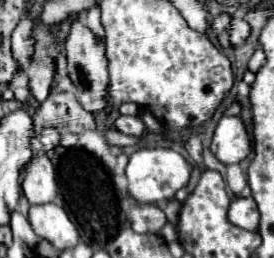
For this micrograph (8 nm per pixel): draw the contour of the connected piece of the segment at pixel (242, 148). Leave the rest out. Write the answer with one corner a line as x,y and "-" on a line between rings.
223,116
219,120
211,142
211,152
225,166
239,164
249,156
251,140
247,136
243,122
237,116
231,116
231,118

